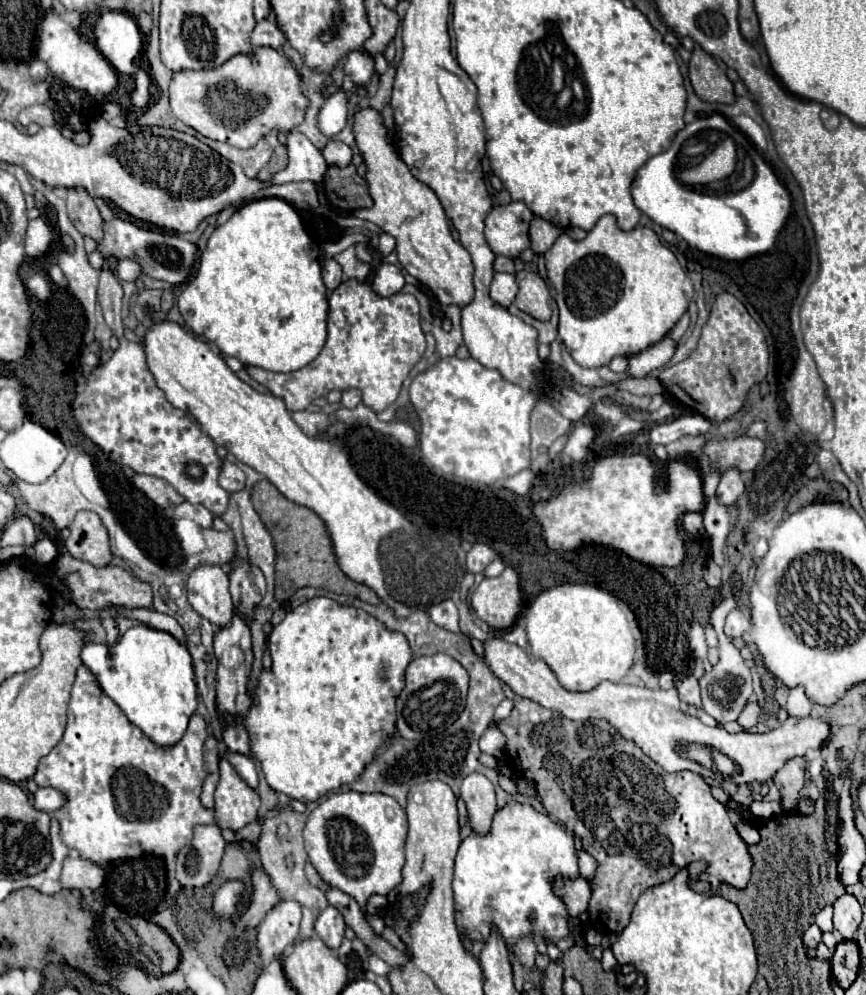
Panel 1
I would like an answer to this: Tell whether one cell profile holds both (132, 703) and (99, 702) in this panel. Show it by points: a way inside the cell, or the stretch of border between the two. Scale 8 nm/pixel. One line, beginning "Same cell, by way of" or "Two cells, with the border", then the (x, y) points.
Two cells, with the border (86, 665), (96, 674), (97, 681), (100, 681), (101, 689), (104, 689), (104, 692), (122, 709), (128, 720), (138, 726), (150, 739)

